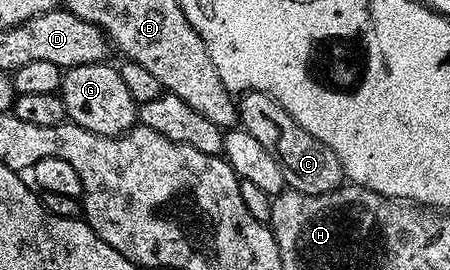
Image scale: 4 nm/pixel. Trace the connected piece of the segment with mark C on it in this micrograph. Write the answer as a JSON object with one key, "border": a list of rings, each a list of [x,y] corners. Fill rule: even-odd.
{"border":[[[243,92],[237,97],[238,122],[245,132],[252,134],[268,154],[272,154],[280,162],[280,170],[284,170],[287,189],[304,194],[328,194],[332,190],[343,187],[344,173],[340,158],[332,154],[332,150],[320,138],[312,138],[284,106],[280,106],[263,92]]]}

